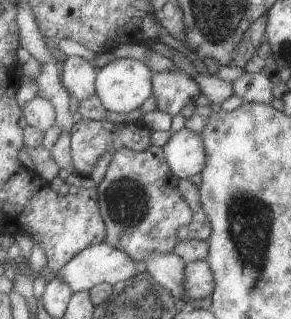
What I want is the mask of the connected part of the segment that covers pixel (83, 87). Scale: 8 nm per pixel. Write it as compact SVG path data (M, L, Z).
M66 56L61 66L61 83L70 97L79 104L89 96L95 96L97 69L79 56Z

